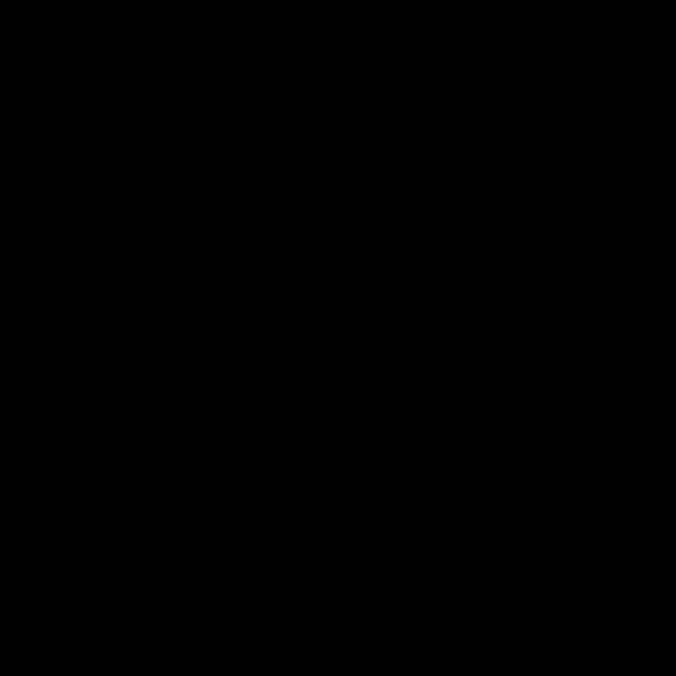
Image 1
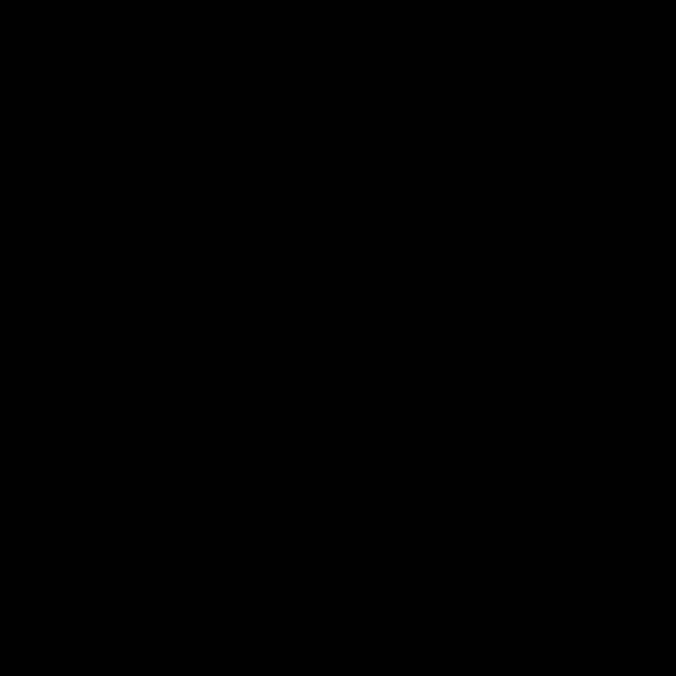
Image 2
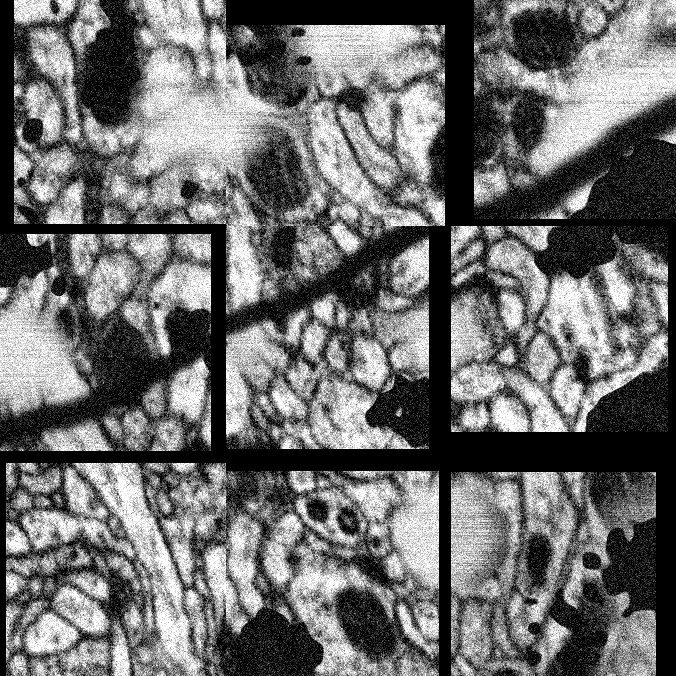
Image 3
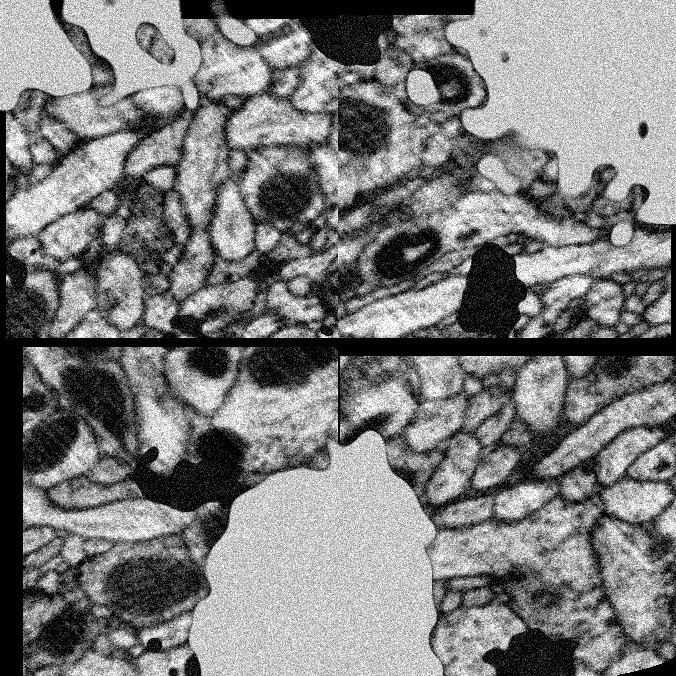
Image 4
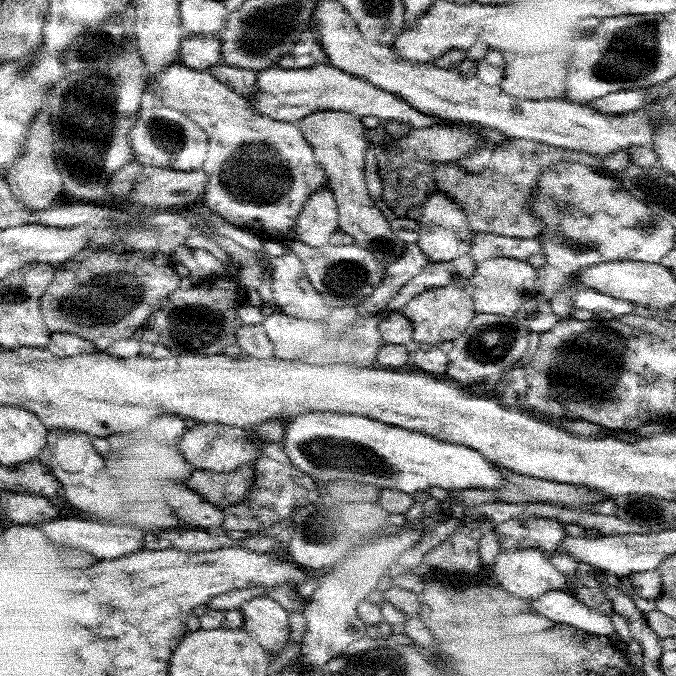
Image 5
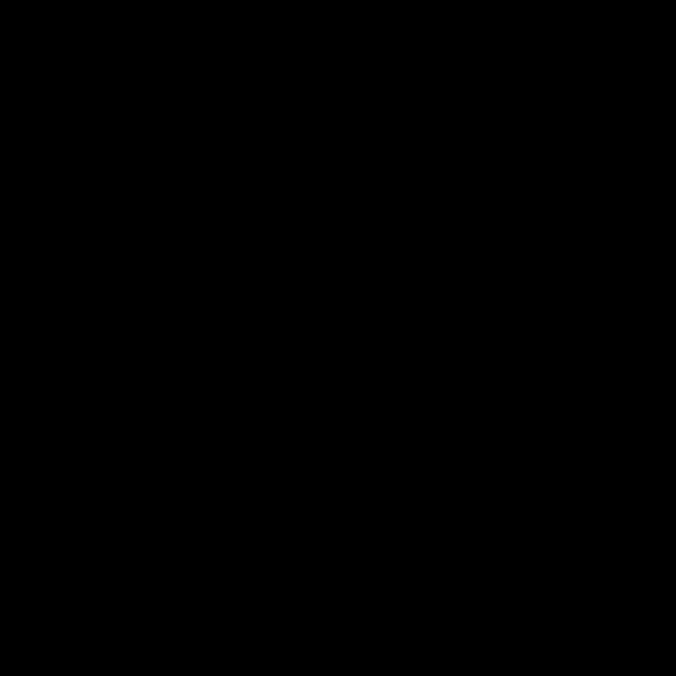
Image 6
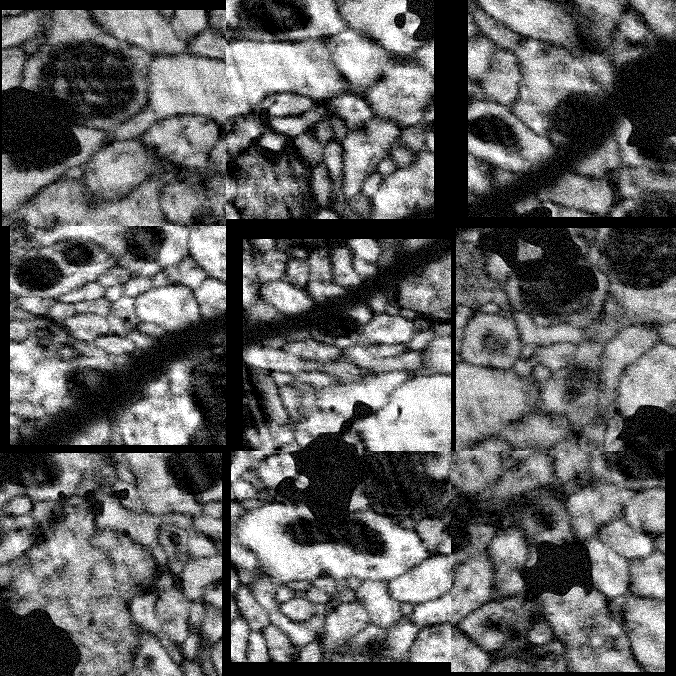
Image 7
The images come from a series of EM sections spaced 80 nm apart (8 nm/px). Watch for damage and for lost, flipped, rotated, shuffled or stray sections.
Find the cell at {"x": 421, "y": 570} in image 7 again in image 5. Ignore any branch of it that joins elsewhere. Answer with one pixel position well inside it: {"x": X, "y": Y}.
{"x": 269, "y": 624}

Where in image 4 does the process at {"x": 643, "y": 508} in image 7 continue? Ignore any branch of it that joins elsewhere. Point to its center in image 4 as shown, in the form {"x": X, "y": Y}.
{"x": 610, "y": 464}

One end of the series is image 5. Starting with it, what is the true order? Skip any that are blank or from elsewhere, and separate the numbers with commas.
5, 4, 3, 7

